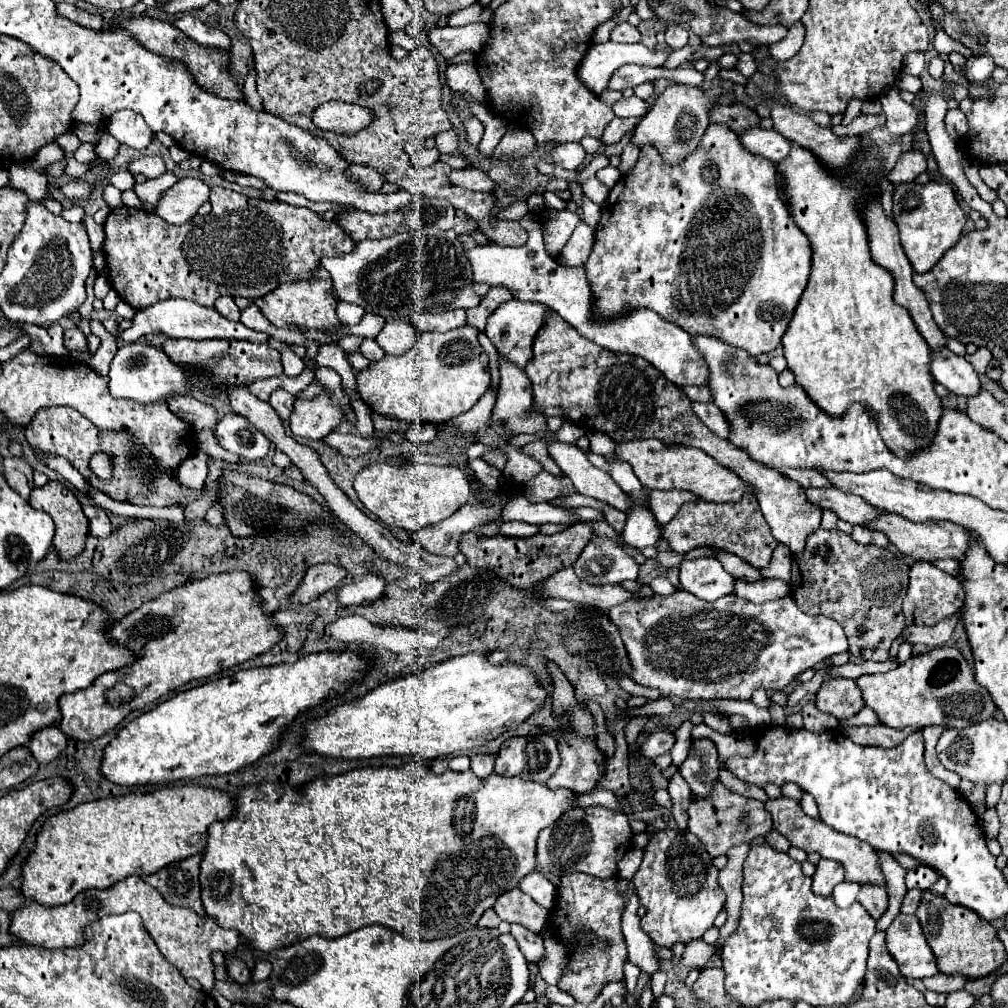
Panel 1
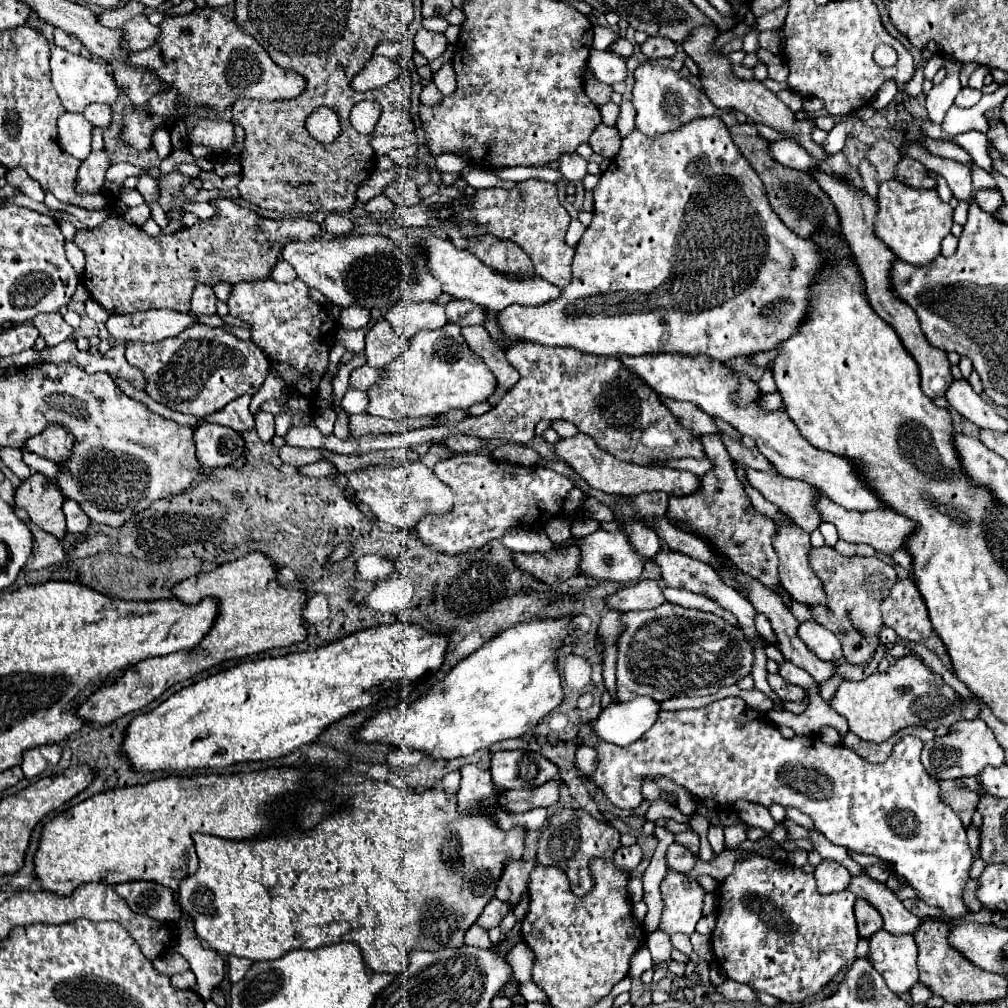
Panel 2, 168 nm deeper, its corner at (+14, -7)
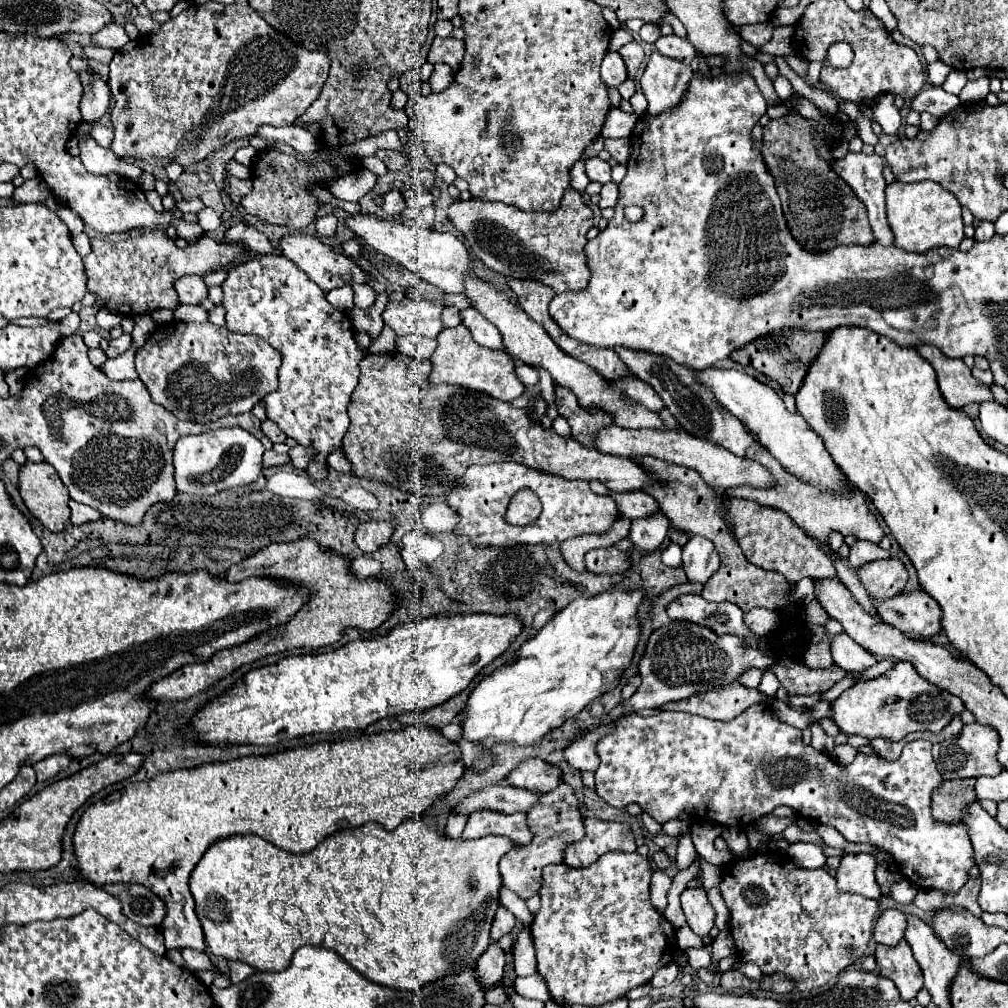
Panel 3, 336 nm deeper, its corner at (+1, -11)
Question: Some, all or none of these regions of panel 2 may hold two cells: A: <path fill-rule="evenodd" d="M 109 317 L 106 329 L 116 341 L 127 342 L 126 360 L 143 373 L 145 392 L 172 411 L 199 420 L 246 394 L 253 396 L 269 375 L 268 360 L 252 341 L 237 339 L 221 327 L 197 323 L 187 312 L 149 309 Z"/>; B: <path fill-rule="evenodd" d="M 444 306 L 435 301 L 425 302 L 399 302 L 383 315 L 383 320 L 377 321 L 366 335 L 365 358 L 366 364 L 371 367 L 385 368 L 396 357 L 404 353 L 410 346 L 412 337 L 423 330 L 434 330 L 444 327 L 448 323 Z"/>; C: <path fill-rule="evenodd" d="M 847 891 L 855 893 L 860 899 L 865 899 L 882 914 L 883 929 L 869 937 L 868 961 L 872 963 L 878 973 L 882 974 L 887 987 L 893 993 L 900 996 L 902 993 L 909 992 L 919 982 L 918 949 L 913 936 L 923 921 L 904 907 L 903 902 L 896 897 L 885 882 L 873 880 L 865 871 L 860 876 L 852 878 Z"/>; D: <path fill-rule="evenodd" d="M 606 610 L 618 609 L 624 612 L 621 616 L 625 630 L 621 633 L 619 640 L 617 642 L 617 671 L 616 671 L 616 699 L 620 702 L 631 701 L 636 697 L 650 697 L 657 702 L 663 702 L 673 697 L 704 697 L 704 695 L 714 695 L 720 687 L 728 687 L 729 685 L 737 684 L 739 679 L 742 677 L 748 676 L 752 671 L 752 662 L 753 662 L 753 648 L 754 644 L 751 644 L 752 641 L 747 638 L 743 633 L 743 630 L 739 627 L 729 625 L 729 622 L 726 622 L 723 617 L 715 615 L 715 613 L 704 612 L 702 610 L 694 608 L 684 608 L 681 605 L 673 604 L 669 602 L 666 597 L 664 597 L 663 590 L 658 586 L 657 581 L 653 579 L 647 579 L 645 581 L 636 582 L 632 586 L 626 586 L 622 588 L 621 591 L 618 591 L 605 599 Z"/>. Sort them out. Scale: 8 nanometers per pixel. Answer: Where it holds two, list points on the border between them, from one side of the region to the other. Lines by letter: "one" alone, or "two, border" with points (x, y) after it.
A: two, border (195, 323), (190, 324), (173, 336), (168, 336), (154, 342), (130, 341), (127, 343)
B: two, border (383, 320), (400, 335), (411, 339)
C: two, border (883, 927), (893, 934), (913, 935)
D: two, border (669, 602), (653, 608), (624, 612)

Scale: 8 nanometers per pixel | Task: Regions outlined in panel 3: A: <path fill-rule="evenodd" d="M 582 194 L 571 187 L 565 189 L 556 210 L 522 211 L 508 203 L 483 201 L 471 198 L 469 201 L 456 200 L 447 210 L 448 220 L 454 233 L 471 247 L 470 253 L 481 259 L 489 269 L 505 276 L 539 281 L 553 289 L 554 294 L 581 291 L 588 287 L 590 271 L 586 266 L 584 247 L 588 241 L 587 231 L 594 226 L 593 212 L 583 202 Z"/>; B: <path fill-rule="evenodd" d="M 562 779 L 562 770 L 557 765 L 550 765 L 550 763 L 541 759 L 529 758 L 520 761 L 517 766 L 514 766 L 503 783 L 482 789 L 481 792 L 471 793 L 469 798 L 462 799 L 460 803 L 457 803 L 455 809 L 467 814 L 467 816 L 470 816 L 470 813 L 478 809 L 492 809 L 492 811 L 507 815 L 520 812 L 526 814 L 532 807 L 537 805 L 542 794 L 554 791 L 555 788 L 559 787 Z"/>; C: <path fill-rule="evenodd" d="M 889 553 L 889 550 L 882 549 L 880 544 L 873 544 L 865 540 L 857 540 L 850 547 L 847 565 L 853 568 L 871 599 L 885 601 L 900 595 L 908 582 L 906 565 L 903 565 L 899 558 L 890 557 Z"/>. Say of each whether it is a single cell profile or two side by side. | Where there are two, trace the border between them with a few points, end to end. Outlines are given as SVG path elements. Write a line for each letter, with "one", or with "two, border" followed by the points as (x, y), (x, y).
A: one
B: two, border (503, 782), (522, 788), (541, 794)
C: two, border (890, 557), (870, 560), (853, 569)

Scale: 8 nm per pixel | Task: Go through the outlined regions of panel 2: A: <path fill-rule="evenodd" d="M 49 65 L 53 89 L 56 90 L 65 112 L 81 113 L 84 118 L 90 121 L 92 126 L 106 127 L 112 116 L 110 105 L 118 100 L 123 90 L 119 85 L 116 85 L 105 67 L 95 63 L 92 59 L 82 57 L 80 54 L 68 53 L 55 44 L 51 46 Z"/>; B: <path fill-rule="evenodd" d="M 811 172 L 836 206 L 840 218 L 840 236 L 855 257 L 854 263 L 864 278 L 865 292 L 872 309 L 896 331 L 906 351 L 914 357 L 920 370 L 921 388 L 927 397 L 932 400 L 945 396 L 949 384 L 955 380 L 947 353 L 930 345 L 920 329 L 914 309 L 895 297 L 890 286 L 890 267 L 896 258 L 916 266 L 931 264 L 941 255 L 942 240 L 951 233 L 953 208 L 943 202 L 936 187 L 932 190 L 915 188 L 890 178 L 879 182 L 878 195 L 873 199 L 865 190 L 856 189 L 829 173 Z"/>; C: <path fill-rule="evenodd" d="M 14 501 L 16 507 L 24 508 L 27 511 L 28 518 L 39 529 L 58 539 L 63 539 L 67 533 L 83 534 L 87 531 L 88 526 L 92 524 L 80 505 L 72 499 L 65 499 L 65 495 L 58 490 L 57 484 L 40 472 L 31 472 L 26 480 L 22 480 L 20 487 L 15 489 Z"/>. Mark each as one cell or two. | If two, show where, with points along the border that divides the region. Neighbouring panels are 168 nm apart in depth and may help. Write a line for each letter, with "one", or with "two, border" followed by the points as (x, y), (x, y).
A: two, border (109, 106), (106, 103), (91, 102), (82, 110), (82, 113)
B: two, border (875, 199), (877, 212), (872, 230), (897, 257)
C: two, border (65, 499), (61, 504), (61, 510), (65, 518), (65, 529), (67, 532)

